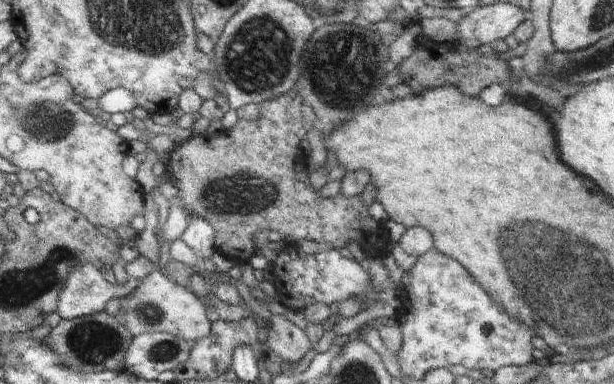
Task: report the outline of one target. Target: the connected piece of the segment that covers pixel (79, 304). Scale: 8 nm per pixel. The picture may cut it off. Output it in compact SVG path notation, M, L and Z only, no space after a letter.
M91 263L77 264L67 276L60 292L57 314L62 319L76 319L104 310L113 298L122 298L130 286L111 284L102 271Z

